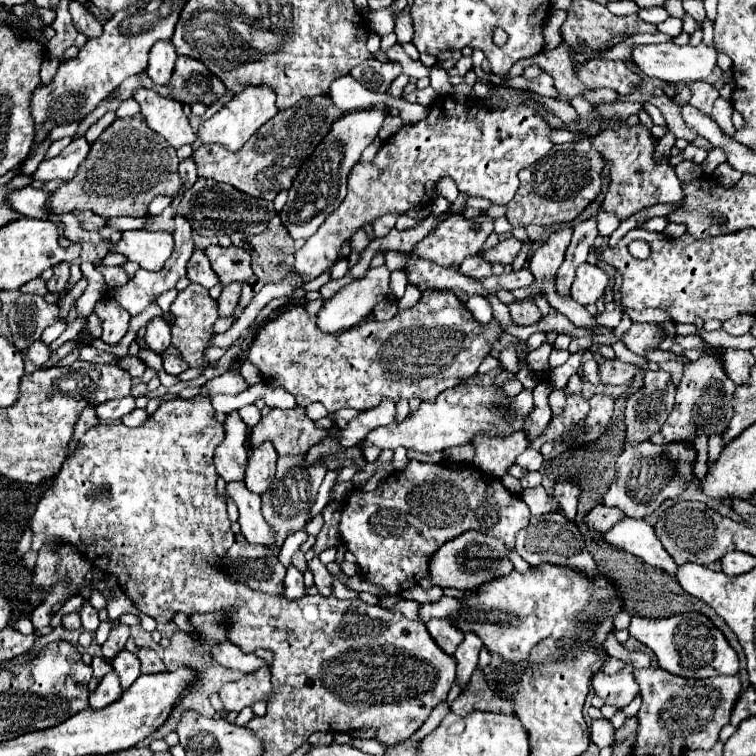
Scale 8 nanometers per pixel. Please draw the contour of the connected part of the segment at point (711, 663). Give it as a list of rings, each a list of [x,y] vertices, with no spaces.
[[[681,613],[665,619],[631,617],[629,635],[657,655],[661,669],[681,677],[705,679],[713,675],[735,675],[739,671],[737,653],[731,649],[723,633],[699,613]]]

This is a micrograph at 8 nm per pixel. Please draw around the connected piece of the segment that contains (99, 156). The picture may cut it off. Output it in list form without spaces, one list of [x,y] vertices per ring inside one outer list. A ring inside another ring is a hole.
[[[143,115],[115,119],[115,123],[91,145],[89,157],[83,161],[77,177],[63,183],[57,193],[49,197],[49,209],[55,213],[93,211],[95,215],[109,217],[143,217],[147,205],[157,195],[177,195],[181,179],[177,175],[177,151],[149,125]]]

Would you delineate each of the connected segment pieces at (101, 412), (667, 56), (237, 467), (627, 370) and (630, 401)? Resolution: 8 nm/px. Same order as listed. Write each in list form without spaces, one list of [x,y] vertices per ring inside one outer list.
[[[131,395],[127,397],[121,397],[121,399],[113,399],[113,401],[107,401],[103,405],[97,407],[97,417],[101,421],[107,421],[107,419],[121,419],[123,415],[131,413],[135,409],[135,399]]]
[[[659,43],[659,45],[635,45],[631,51],[631,61],[637,65],[639,71],[643,71],[647,77],[661,79],[667,83],[689,83],[689,81],[703,81],[709,77],[709,73],[715,67],[717,61],[717,51],[713,45],[673,45],[673,43]]]
[[[233,411],[227,421],[225,421],[225,439],[223,443],[217,447],[217,455],[215,455],[215,467],[219,477],[225,479],[225,483],[231,481],[243,481],[245,479],[245,465],[247,465],[247,425],[241,421],[239,413]]]
[[[621,361],[599,363],[599,381],[605,385],[623,385],[631,381],[635,373],[637,373],[637,367],[629,363],[621,363]]]
[[[647,371],[645,375],[645,385],[627,397],[625,401],[625,443],[629,445],[639,445],[643,441],[651,441],[655,433],[661,431],[661,425],[667,421],[671,409],[673,409],[673,399],[675,399],[675,385],[665,371]]]

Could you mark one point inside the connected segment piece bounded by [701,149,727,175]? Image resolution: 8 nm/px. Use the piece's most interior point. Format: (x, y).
(716, 156)

